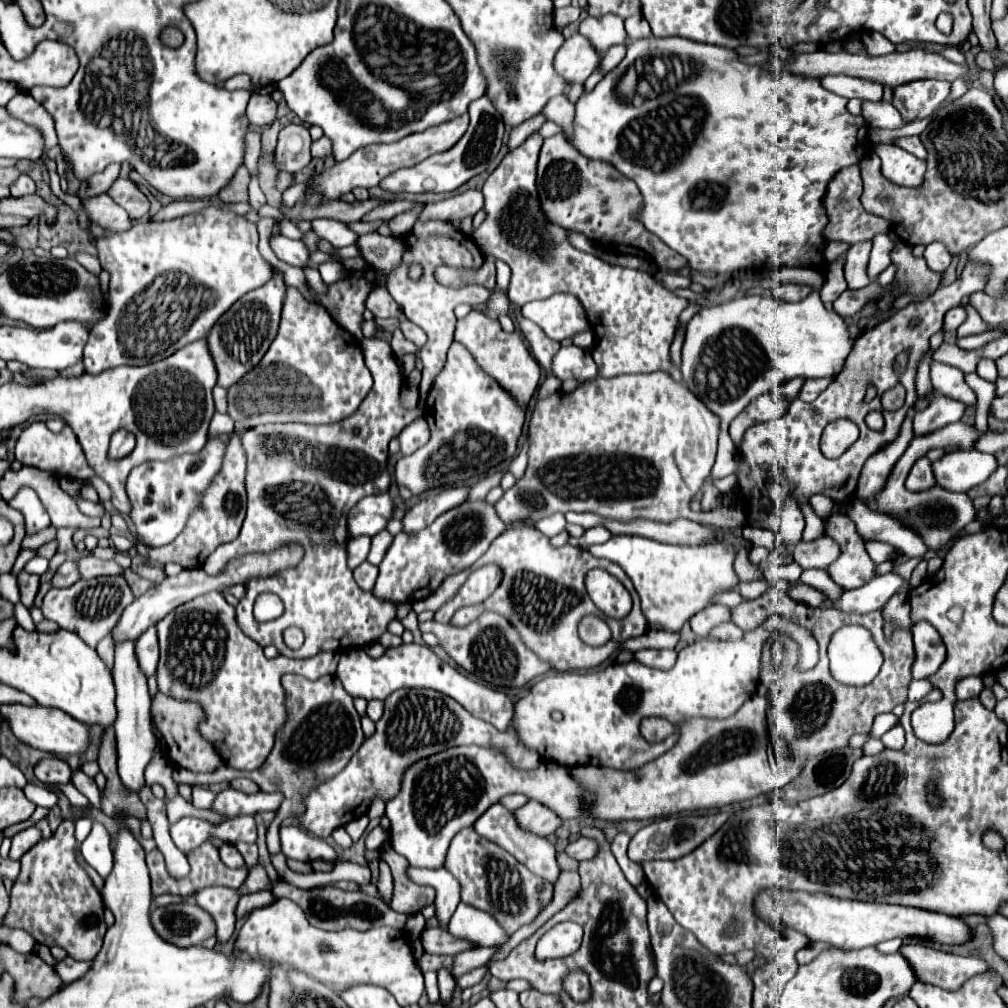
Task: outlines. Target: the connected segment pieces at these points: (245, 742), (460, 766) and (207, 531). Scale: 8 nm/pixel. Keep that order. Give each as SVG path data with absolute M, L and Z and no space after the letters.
M219 592L203 594L191 602L181 604L177 610L169 612L163 620L157 622L157 634L161 648L161 658L155 674L159 690L179 702L201 704L205 718L197 728L199 734L213 744L213 748L219 752L219 756L227 766L233 766L237 770L255 770L257 766L261 766L273 748L277 732L283 728L287 720L285 690L281 686L281 676L293 672L317 678L315 672L313 674L307 672L309 662L325 662L325 674L335 674L339 660L339 652L321 652L305 660L293 660L287 656L267 660L263 656L263 648L257 646L257 642L249 642L249 638L241 634L241 628L235 622L235 608L229 606L223 594Z
M455 746L453 750L443 750L441 754L433 754L421 762L415 762L405 772L401 794L397 794L397 798L387 802L387 812L385 812L387 818L391 820L391 846L401 856L405 856L411 866L437 870L445 864L447 848L453 836L459 830L471 826L491 804L499 802L501 796L513 794L513 792L521 792L527 798L537 800L543 806L549 806L549 810L553 810L563 820L585 818L585 804L581 800L583 790L573 778L569 778L565 768L553 762L547 762L547 764L541 764L537 770L523 772L523 770L515 770L507 762L507 758L497 750L485 750L483 746Z
M235 432L235 436L227 442L221 470L215 474L215 478L211 480L207 490L201 494L199 506L191 512L183 532L167 546L147 548L147 546L137 544L139 554L143 554L149 562L157 562L157 564L175 562L175 564L181 564L183 568L203 566L205 558L217 546L231 542L239 536L239 530L241 530L241 524L243 524L243 518L245 518L245 508L247 508L247 492L245 492L243 482L245 482L245 450L241 446L239 434Z

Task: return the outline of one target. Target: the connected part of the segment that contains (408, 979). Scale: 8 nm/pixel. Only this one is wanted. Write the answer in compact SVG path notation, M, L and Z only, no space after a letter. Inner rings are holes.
M277 898L265 908L255 908L247 922L243 924L235 946L247 952L251 958L269 958L271 962L287 962L297 970L313 976L315 980L331 986L333 990L349 990L357 984L381 986L395 996L399 1006L409 1006L419 1002L425 992L423 974L411 956L407 940L403 940L403 930L375 928L367 932L359 930L339 930L327 932L311 926L299 904L289 898ZM319 942L329 942L331 952L321 952Z

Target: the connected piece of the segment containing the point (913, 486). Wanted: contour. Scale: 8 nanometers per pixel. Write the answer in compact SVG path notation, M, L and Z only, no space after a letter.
M923 456L909 470L907 480L905 480L905 488L911 492L921 492L921 490L927 490L931 486L935 486L935 478L931 472L931 460Z

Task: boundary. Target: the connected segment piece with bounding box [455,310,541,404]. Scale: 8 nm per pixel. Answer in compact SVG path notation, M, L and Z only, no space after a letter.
M475 310L457 322L455 340L461 342L473 354L477 364L483 366L483 370L491 378L495 378L501 386L505 386L505 390L509 390L521 404L527 404L533 398L533 394L537 390L541 368L539 368L537 360L531 356L531 352L525 346L519 332L505 334L497 320L491 320L483 312Z

